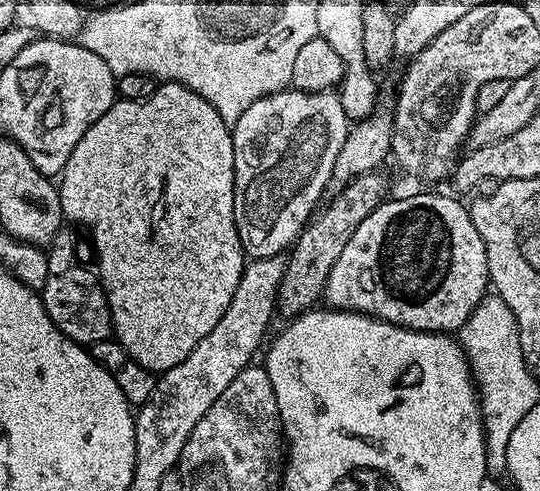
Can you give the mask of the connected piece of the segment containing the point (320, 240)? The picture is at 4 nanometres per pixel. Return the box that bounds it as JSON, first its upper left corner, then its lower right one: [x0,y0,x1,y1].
[276,172,387,320]

